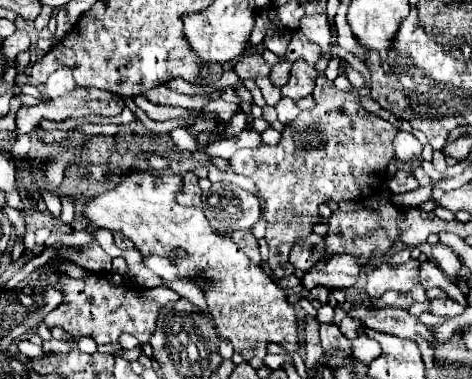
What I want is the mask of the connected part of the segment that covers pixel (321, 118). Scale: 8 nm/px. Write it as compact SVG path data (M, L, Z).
M318 76L312 96L316 100L316 108L306 110L296 120L288 122L282 132L280 144L276 146L264 144L250 150L238 150L230 158L230 170L252 178L260 196L264 196L266 208L262 210L262 218L266 220L266 242L270 246L268 266L276 278L294 274L294 268L288 262L288 252L298 238L310 234L312 226L320 222L318 206L328 198L336 202L340 200L362 202L366 200L366 196L374 196L376 192L380 192L380 186L386 180L386 166L394 158L392 140L398 128L376 114L368 114L362 108L358 94L342 92L326 76Z

